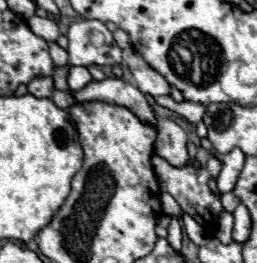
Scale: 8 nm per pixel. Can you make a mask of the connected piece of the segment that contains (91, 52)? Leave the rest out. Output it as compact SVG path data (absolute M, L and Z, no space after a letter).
M78 20L78 22L72 22L66 36L68 36L68 56L70 56L68 64L78 64L78 66L90 66L90 64L114 66L114 64L122 62L122 50L114 42L112 32L100 20Z

